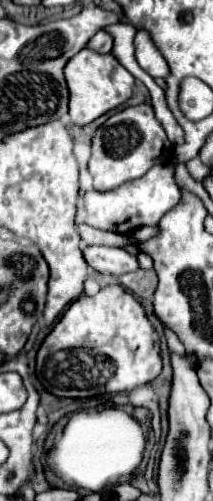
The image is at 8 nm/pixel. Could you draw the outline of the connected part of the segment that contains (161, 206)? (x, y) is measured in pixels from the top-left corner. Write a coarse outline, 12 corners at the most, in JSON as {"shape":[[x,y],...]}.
{"shape":[[172,166],[86,192],[86,224],[132,234],[178,204]]}

